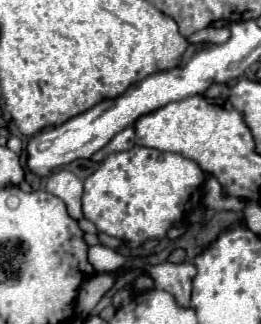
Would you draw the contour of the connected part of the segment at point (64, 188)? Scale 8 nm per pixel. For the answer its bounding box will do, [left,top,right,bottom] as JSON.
[46,170,84,220]

